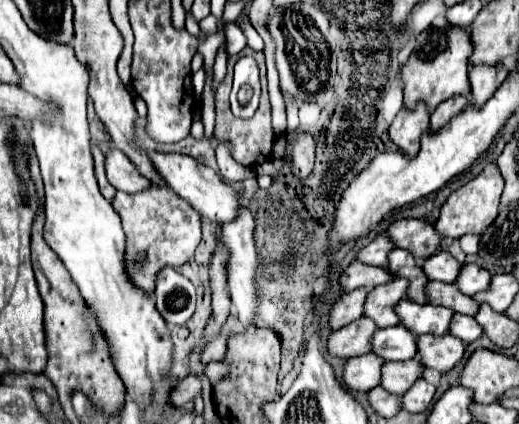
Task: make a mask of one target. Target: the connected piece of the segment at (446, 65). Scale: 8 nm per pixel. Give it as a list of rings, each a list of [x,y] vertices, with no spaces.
[[[445,16],[433,20],[433,24],[417,36],[415,50],[407,64],[401,68],[401,78],[405,82],[405,108],[415,108],[417,102],[425,102],[429,110],[437,108],[443,100],[455,94],[471,94],[469,84],[469,56],[473,52],[473,40],[467,28],[459,28],[447,22]]]

